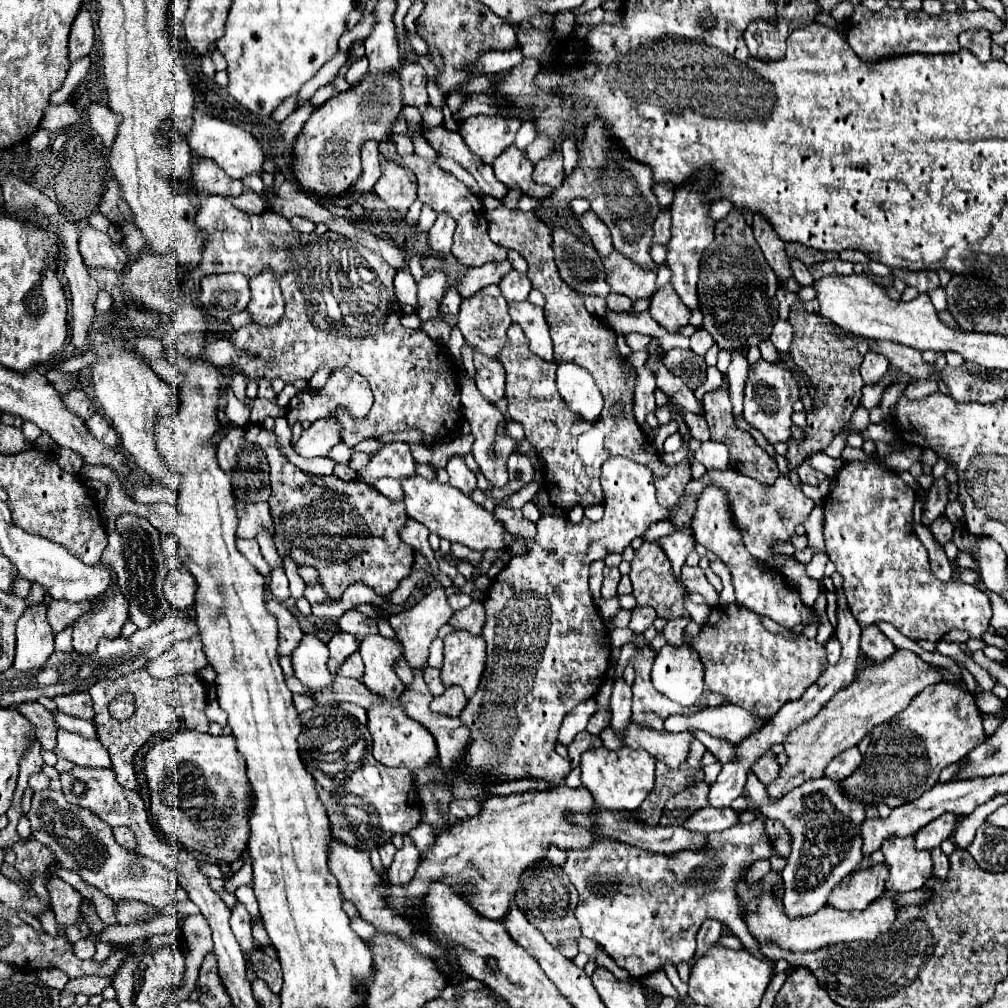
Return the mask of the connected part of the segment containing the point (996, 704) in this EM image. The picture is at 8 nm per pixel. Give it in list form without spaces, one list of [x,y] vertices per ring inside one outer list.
[[[985,691],[982,695],[976,696],[975,701],[981,712],[988,715],[1000,714],[1003,705],[1003,701],[991,691]]]

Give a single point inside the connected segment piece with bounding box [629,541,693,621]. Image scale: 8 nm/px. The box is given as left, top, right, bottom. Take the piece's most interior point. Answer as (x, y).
(654, 583)

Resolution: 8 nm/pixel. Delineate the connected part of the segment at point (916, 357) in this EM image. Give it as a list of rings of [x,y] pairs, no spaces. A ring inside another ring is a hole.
[[[845,333],[851,335],[851,339],[855,339],[855,343],[869,343],[869,349],[873,353],[879,353],[883,357],[889,359],[889,365],[893,369],[903,371],[905,375],[913,377],[913,379],[927,379],[931,375],[931,371],[935,369],[933,365],[925,365],[921,359],[921,351],[907,347],[907,345],[899,345],[895,341],[873,341],[873,339],[863,339],[863,335],[855,335],[855,333]]]

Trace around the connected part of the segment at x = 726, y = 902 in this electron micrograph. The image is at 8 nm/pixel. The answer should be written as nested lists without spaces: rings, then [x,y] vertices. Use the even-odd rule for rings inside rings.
[[[757,817],[751,823],[737,823],[729,831],[707,835],[707,851],[659,855],[613,839],[597,839],[587,851],[569,851],[563,871],[579,891],[575,915],[583,935],[601,943],[605,953],[633,977],[647,977],[649,973],[661,971],[667,963],[677,967],[681,961],[693,959],[695,935],[703,919],[725,923],[749,953],[775,965],[759,953],[759,943],[751,939],[751,933],[739,917],[739,901],[735,895],[735,879],[743,877],[757,859],[769,859],[773,853],[771,839],[765,833],[765,821]],[[613,883],[615,887],[601,897],[601,905],[591,905],[591,887],[607,887]]]

